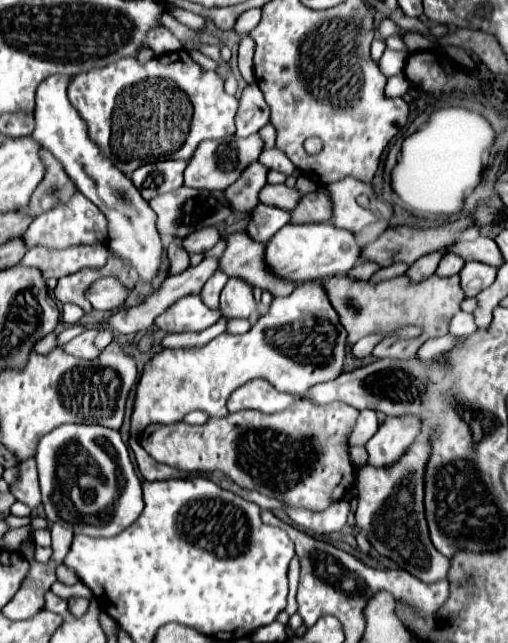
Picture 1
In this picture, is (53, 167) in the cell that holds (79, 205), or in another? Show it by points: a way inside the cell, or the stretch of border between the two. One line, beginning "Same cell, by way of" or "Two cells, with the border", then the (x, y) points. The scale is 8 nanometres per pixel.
Two cells, with the border (31, 219), (41, 216), (44, 212), (48, 212), (48, 210), (52, 210), (58, 204), (69, 202), (77, 191)

